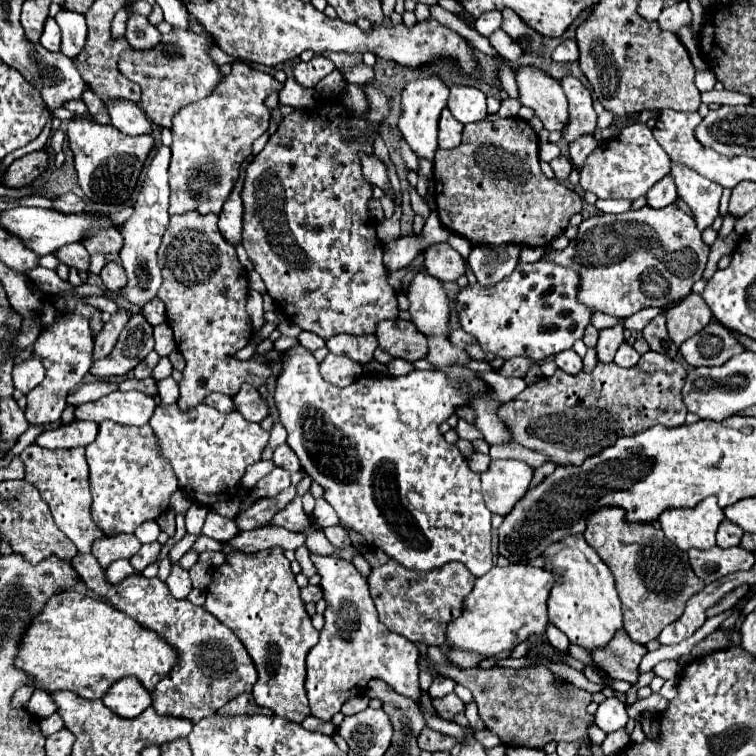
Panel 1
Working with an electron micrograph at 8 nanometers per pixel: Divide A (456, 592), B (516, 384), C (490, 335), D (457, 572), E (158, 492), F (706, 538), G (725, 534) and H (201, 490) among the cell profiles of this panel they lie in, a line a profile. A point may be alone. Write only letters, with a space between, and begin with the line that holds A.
A D
B
C
E
F
G
H

